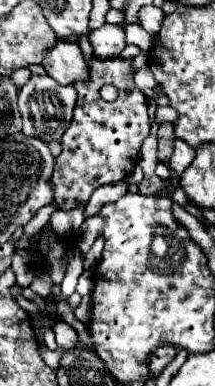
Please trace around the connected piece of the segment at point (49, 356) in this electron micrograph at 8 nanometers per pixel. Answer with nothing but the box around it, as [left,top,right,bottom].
[40,346,63,370]

